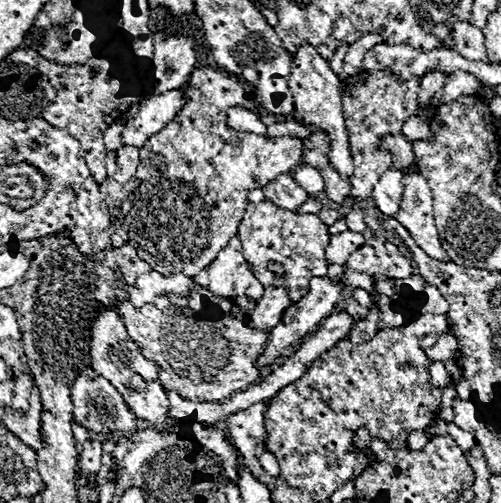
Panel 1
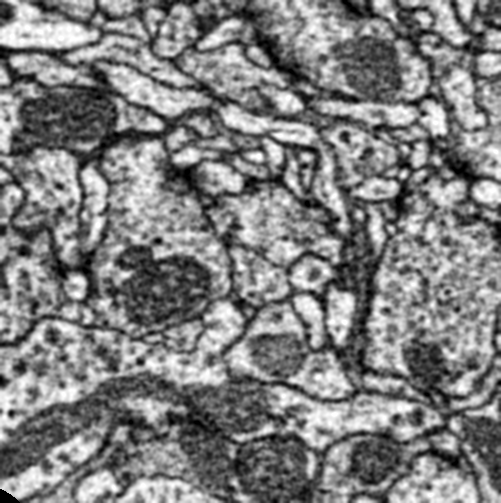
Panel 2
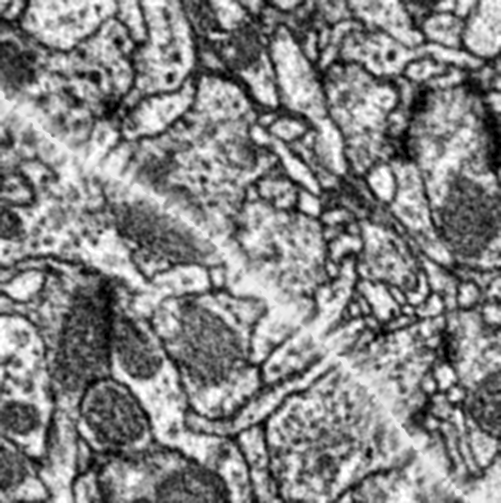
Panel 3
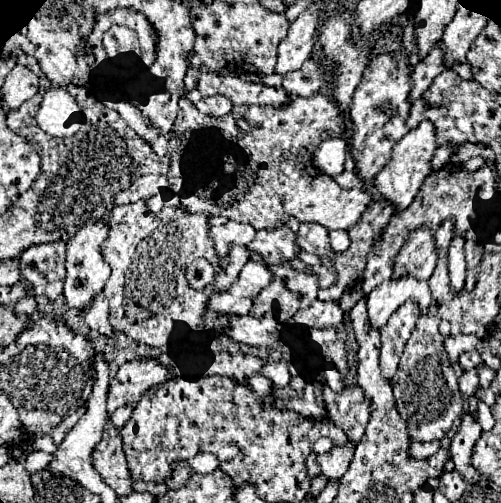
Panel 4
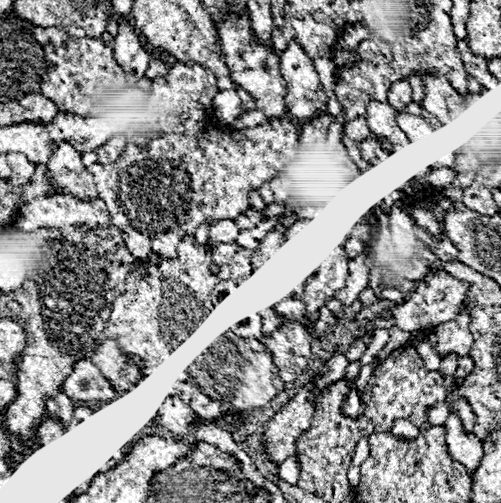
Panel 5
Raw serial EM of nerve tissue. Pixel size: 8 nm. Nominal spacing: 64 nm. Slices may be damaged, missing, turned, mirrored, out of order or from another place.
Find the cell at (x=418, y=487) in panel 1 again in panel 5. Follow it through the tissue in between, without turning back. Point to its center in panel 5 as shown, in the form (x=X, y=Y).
(x=414, y=491)

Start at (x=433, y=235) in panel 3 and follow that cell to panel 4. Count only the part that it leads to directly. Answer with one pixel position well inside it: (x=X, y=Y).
(x=394, y=336)

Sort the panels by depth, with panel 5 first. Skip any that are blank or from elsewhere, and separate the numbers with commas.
5, 4, 1, 3, 2

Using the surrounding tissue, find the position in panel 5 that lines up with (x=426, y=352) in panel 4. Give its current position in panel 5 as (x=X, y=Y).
(x=462, y=213)

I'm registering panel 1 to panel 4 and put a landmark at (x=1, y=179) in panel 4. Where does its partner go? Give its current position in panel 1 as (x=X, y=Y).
(x=1, y=353)

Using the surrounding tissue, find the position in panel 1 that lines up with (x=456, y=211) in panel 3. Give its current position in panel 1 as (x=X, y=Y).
(x=458, y=219)

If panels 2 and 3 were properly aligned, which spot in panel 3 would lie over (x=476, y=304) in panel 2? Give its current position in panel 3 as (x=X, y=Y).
(x=360, y=457)

